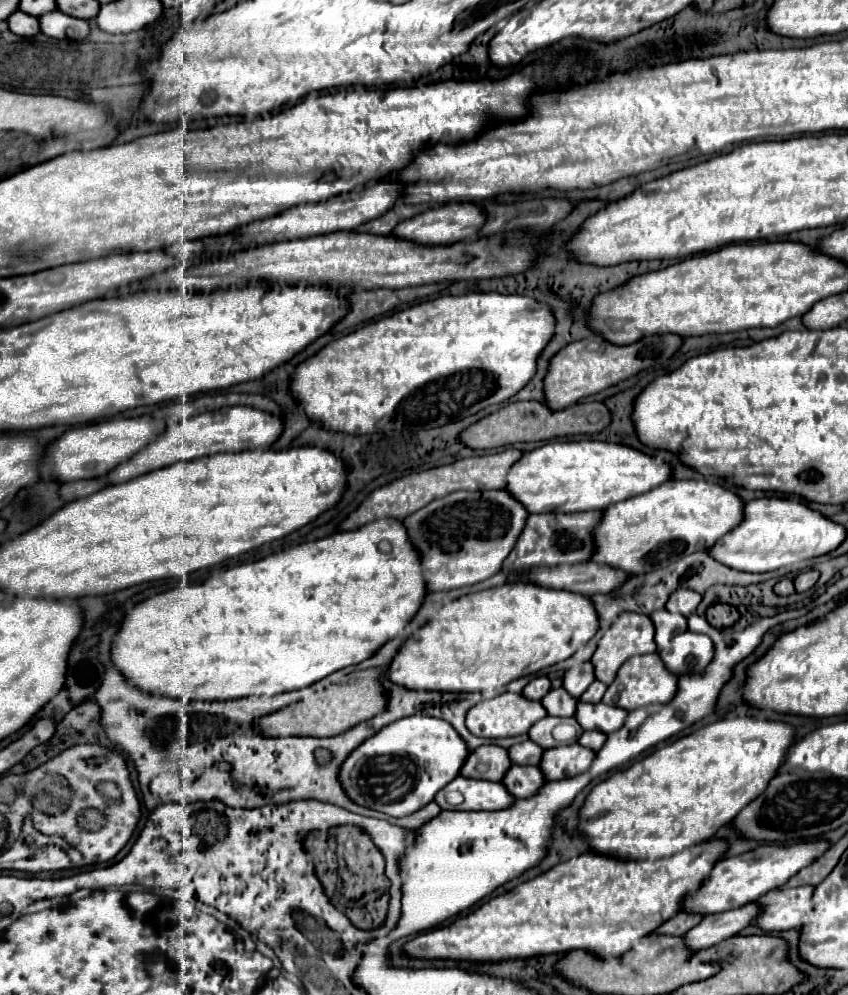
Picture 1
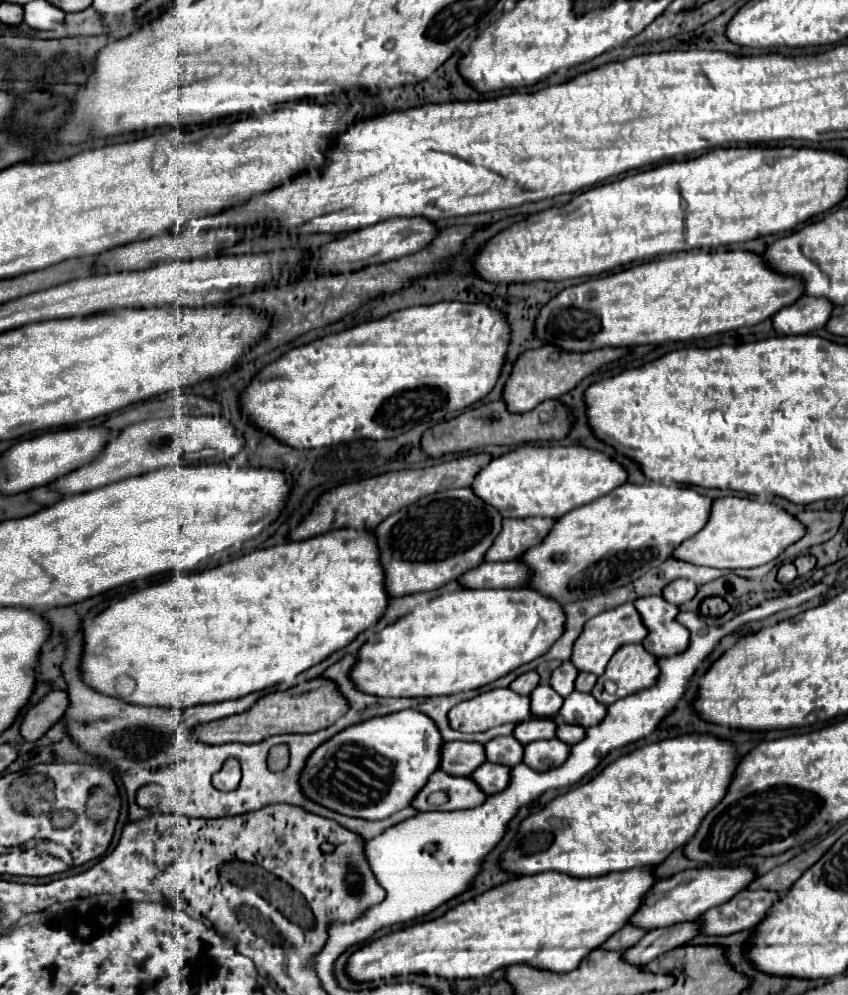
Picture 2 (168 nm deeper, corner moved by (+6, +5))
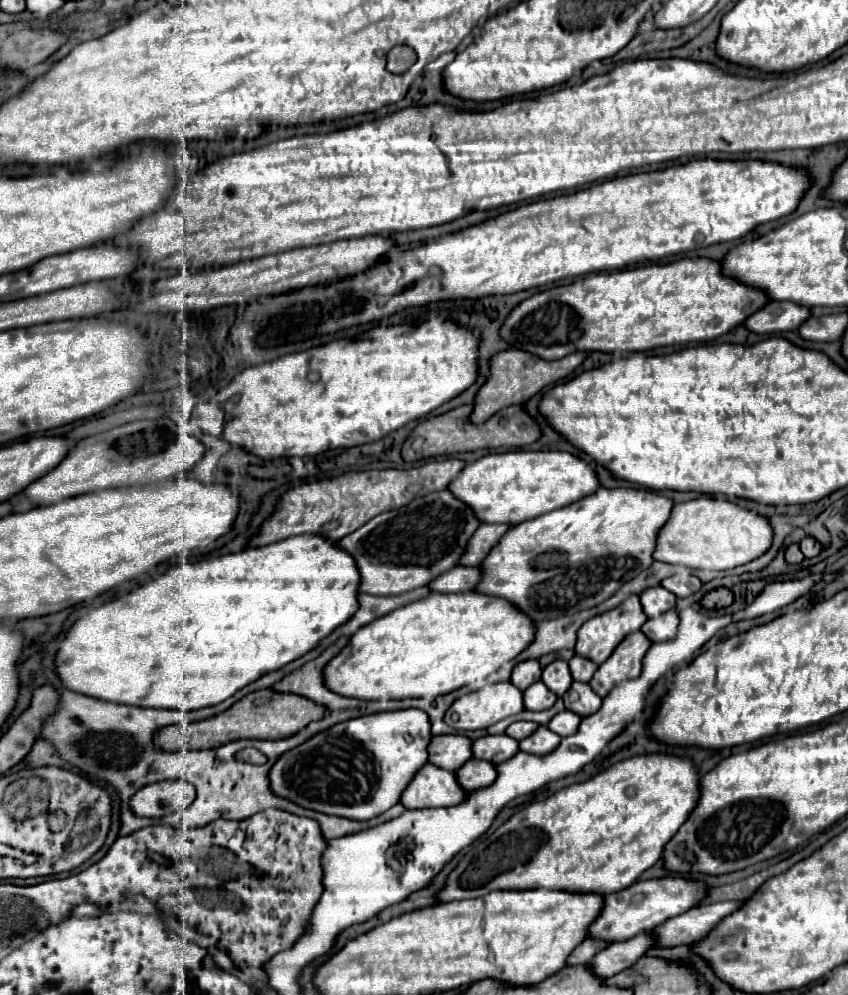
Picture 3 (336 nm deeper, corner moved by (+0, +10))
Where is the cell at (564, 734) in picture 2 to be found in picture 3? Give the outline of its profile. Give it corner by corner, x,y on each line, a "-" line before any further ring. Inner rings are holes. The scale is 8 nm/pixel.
563,710
563,712
559,712
557,716
551,718
551,722
547,724
547,728
551,732
559,734
559,736
571,736
571,734
577,732
579,724
581,724
581,716
571,714
569,710

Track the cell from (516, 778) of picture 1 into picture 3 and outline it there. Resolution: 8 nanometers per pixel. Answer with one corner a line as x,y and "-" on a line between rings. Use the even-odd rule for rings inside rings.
471,758
469,762
465,762
465,766
455,770
455,778
461,782
461,786
465,786
465,790
491,786
495,776
497,776
495,766
491,762
477,760
477,758

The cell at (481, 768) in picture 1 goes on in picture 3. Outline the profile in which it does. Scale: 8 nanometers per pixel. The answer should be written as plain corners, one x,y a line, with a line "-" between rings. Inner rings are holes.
445,734
445,736
433,736
431,744
427,748
429,758
427,762
445,768
445,770
457,770
461,768
473,754
471,754
471,740
459,734

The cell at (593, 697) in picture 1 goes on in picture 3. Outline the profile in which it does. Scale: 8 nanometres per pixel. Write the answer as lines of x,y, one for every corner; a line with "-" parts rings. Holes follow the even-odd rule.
575,654
575,656
569,660
571,678
577,680
577,682
589,682
595,670
597,670
597,664
591,662
589,658
581,658
581,656

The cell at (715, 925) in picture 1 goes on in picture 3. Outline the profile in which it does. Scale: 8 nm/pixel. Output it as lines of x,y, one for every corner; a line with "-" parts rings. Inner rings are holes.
639,934
623,942
613,942
607,948
603,948
597,956
593,956
587,966
589,970
593,970
593,974
597,974
597,978
609,978
643,958
643,954
651,946
653,938
649,934

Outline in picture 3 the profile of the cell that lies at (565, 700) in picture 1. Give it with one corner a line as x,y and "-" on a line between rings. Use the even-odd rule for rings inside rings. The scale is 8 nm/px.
535,682
523,692
523,706
525,710
547,710
555,704
557,696
547,690
543,682

